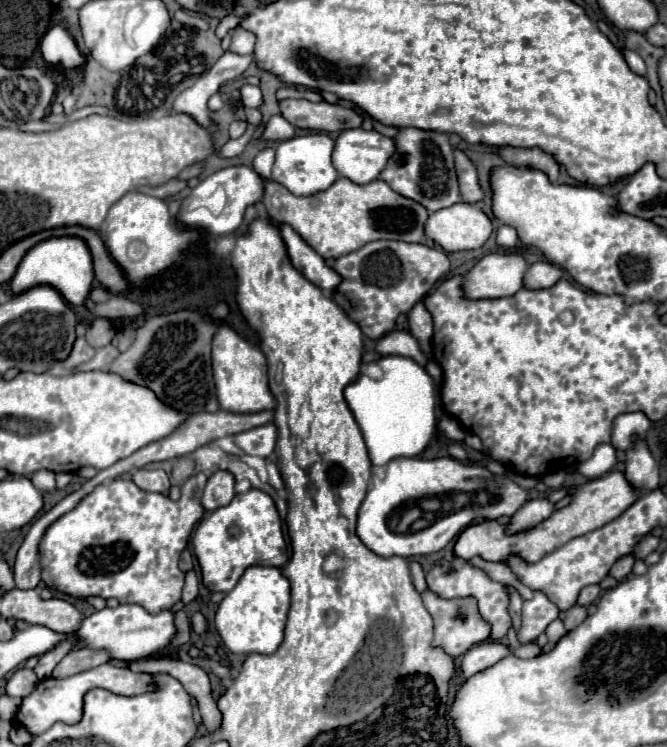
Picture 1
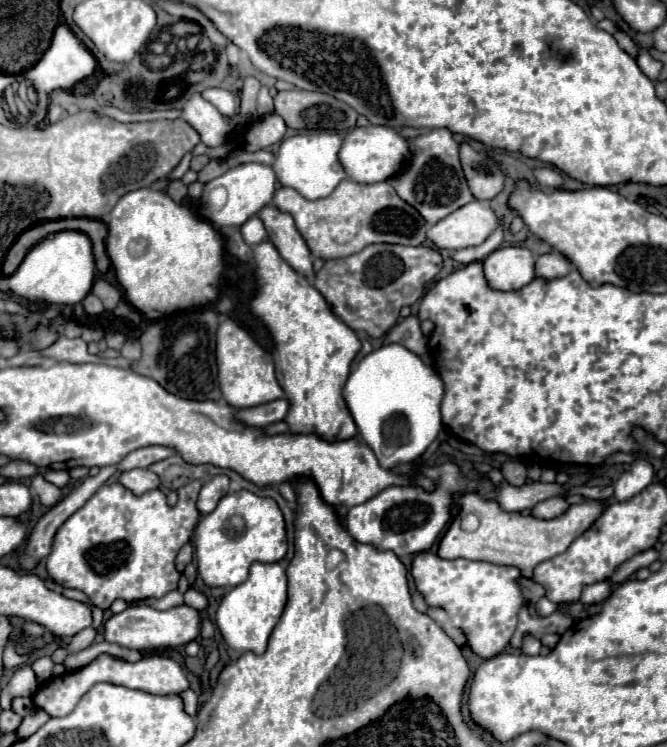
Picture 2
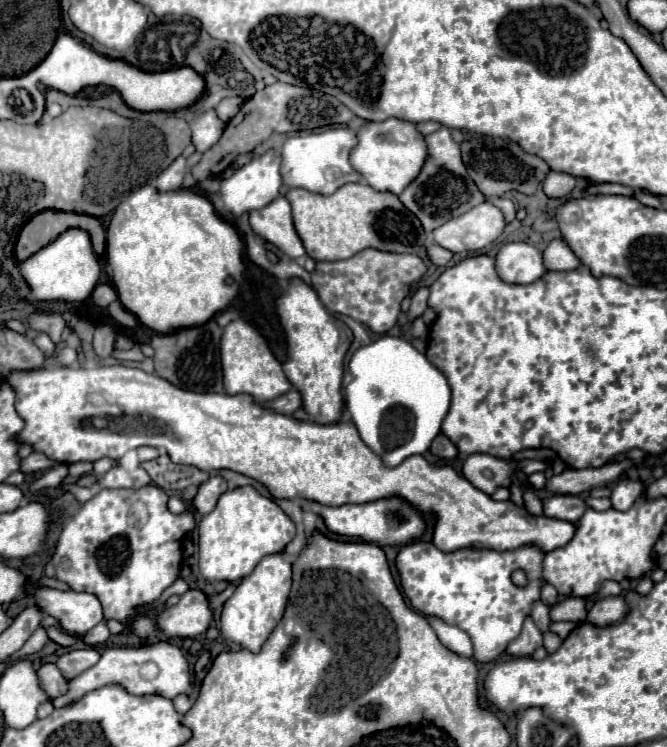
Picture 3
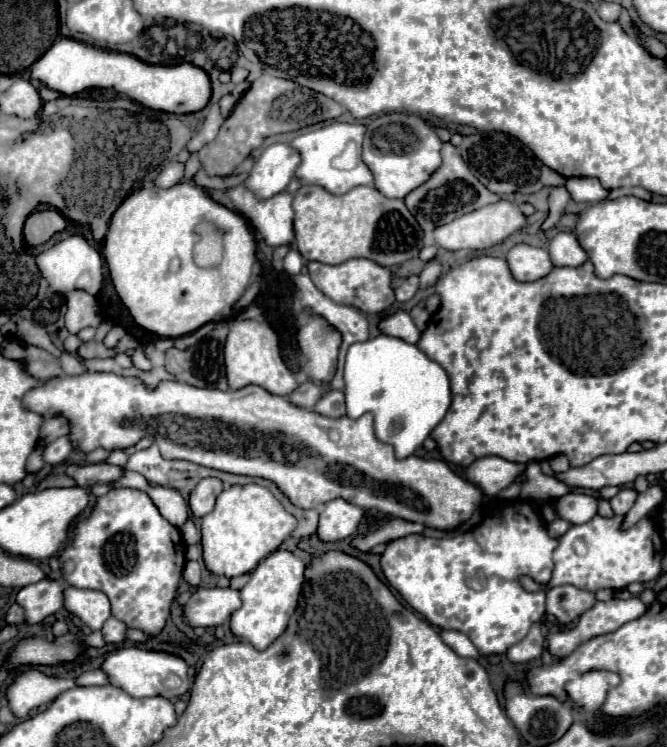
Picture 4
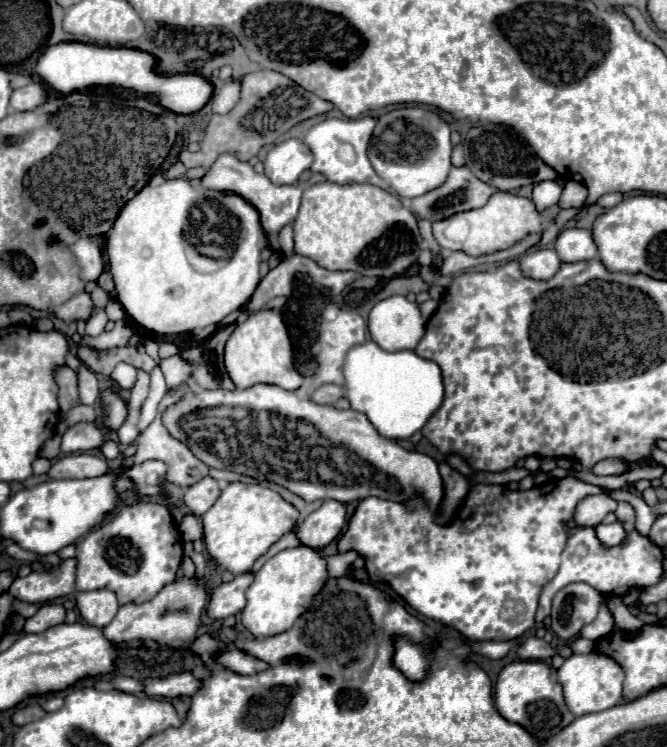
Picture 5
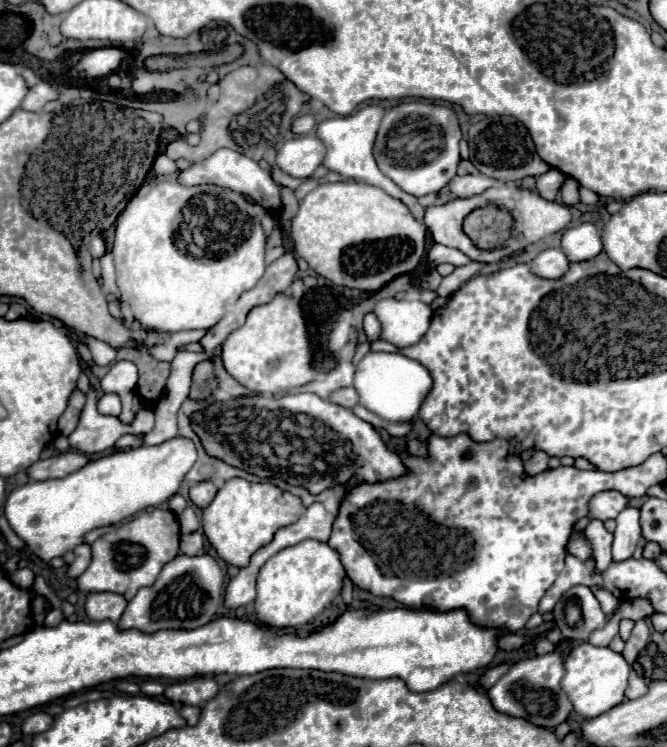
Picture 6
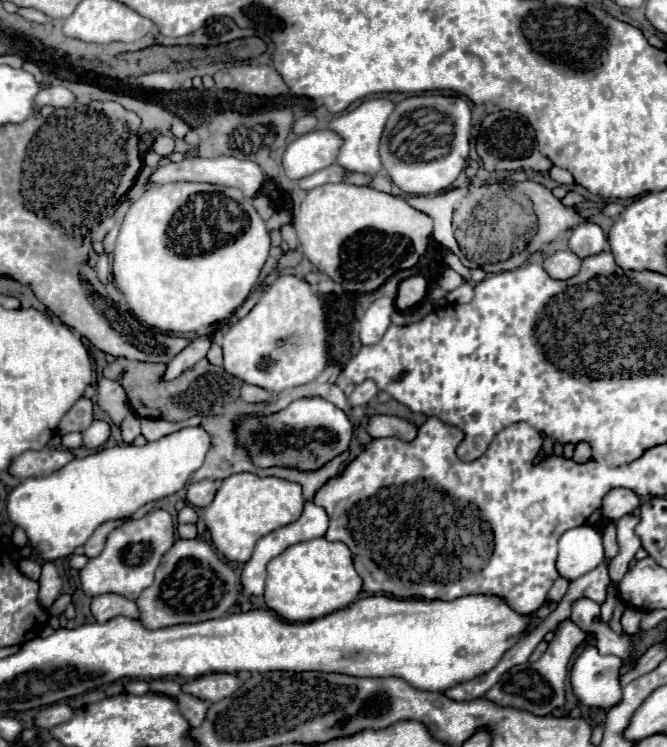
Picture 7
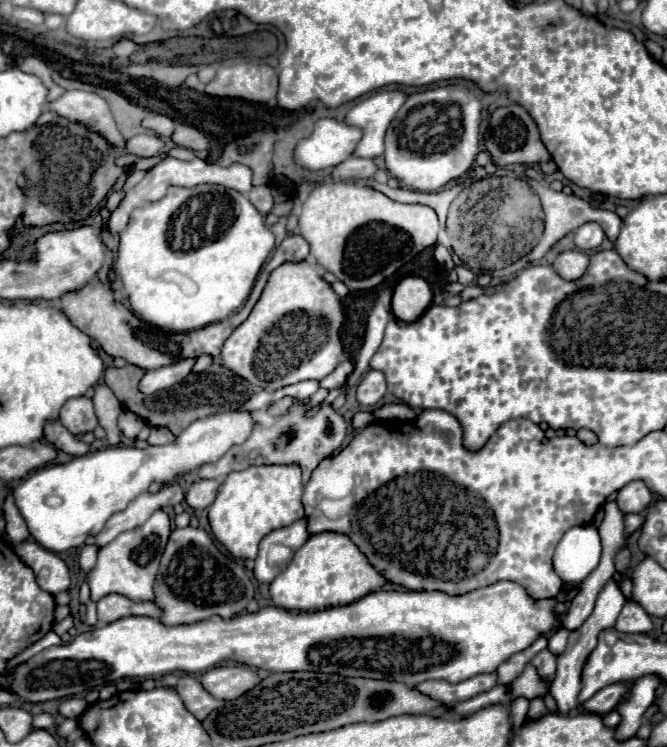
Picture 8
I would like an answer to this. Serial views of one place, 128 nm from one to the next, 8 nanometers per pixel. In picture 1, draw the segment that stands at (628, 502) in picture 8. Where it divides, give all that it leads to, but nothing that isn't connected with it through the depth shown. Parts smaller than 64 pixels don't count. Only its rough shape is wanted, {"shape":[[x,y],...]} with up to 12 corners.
{"shape":[[546,498],[526,502],[506,524],[506,532],[536,528],[554,512]]}

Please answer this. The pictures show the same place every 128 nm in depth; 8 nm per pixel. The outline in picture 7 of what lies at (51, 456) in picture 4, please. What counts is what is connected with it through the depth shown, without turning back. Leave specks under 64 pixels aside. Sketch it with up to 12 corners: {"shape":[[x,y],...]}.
{"shape":[[94,420],[84,432],[84,446],[96,450],[110,436],[110,426]]}

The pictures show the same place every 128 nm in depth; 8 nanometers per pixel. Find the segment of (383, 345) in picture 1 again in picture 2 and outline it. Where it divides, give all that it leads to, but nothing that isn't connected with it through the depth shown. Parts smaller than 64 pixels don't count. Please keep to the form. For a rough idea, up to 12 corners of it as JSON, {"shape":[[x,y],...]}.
{"shape":[[408,316],[386,334],[422,356],[428,340],[420,332],[420,320]]}

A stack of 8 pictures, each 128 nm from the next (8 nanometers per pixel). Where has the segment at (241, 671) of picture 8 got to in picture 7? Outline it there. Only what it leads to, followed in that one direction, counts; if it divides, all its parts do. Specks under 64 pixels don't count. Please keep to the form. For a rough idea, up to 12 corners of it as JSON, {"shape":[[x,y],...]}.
{"shape":[[206,674],[182,684],[182,692],[206,702],[232,696],[234,674]]}

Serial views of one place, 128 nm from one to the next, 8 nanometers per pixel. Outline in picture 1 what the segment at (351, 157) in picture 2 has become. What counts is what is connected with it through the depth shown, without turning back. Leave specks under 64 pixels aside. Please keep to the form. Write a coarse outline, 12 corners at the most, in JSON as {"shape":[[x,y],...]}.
{"shape":[[354,128],[336,138],[332,164],[356,184],[378,178],[392,138]]}

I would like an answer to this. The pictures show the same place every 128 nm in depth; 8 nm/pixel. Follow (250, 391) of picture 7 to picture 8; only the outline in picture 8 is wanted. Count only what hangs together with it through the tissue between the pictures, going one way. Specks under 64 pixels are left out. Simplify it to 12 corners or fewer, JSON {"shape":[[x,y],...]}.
{"shape":[[292,398],[272,402],[266,412],[270,416],[280,416],[292,406]]}

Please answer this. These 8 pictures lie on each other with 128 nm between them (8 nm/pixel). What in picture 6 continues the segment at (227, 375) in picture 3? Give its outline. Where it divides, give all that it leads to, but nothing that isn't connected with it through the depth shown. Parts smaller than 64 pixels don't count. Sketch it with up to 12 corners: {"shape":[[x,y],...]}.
{"shape":[[278,294],[222,342],[236,382],[276,394],[312,382],[300,302]]}

